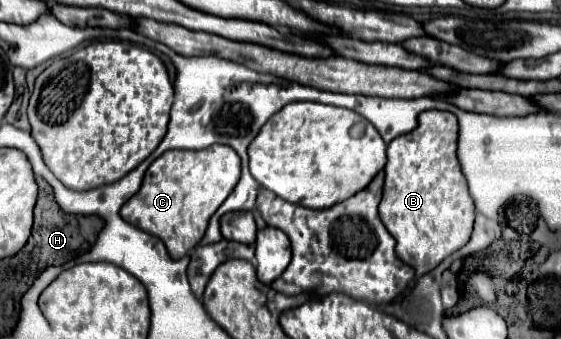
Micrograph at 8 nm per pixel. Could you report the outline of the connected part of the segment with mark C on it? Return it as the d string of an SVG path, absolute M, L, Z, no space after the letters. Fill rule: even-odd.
M211 145L203 151L165 151L155 159L139 191L121 207L121 217L159 237L173 259L185 257L203 237L209 217L233 191L241 175L241 159L231 147Z

